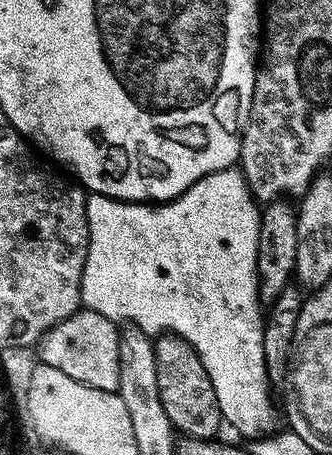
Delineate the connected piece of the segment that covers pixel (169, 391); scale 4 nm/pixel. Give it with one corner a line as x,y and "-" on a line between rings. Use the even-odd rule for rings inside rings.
165,333
155,340
154,365
158,365
158,397
162,397
162,409
170,417
173,428
181,436
190,439
217,438
216,430
222,427
218,397
214,397
214,385
210,385
210,373
198,357
198,353
180,335

